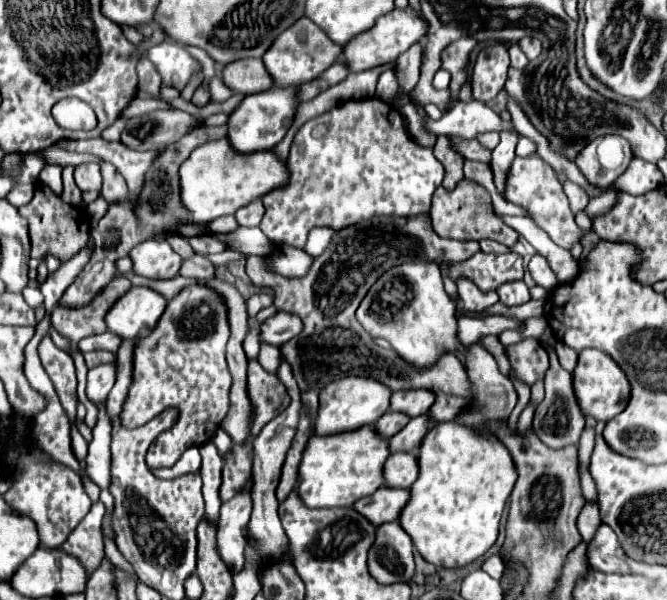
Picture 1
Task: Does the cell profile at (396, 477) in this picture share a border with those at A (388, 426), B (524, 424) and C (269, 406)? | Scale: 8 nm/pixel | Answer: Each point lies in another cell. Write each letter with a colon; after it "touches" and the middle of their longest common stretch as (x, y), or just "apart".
A: apart
B: apart
C: apart

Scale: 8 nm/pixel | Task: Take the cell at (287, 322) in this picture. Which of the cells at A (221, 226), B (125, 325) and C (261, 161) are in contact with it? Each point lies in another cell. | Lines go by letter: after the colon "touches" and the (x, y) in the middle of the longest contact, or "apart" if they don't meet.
A: apart
B: apart
C: apart

